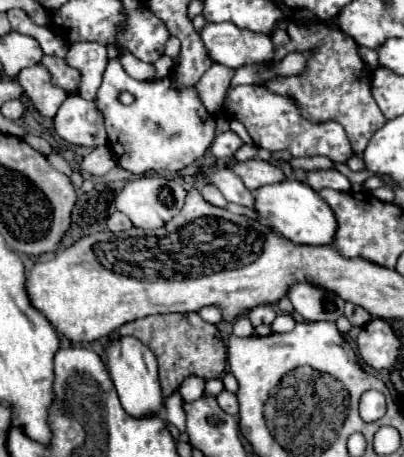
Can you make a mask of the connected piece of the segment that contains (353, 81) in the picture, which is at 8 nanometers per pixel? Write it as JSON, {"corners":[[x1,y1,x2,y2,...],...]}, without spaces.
{"corners":[[285,17,279,21,277,31,271,35,277,53,275,53,275,61,283,59,289,51,295,49,315,49,319,47,313,57,307,61,307,69,303,75,297,77,277,77,265,83,265,87,269,87,273,93,279,95,289,95,295,99,295,103,301,109,301,115,309,121,337,121,343,125,351,147,357,155,361,155,369,143,369,139,373,137,373,133,377,129,381,129,387,119,381,113,381,109,377,107,373,95,371,95,371,71,363,69,363,61,357,55,357,47,355,41,345,35,341,29,337,31,329,31,325,23,315,23,311,27,297,23,291,17]]}

